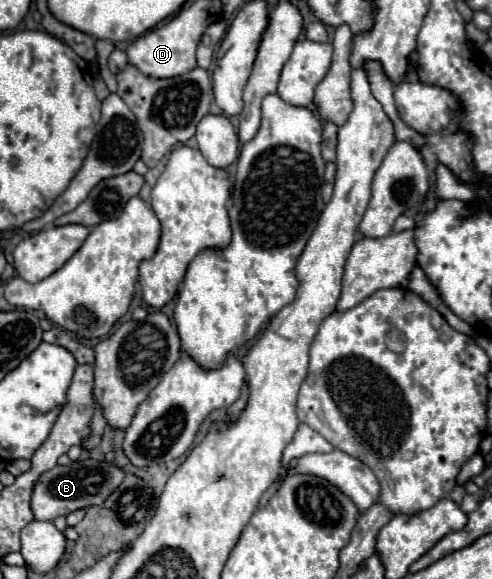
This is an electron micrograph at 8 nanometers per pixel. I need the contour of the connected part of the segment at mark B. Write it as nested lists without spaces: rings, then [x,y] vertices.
[[[85,458],[83,462],[73,462],[69,466],[55,466],[47,474],[43,474],[33,490],[31,506],[35,520],[55,520],[57,516],[67,516],[73,510],[83,510],[91,506],[103,504],[111,492],[119,488],[123,482],[125,472],[119,468],[115,462],[105,462],[105,460],[93,460]]]

